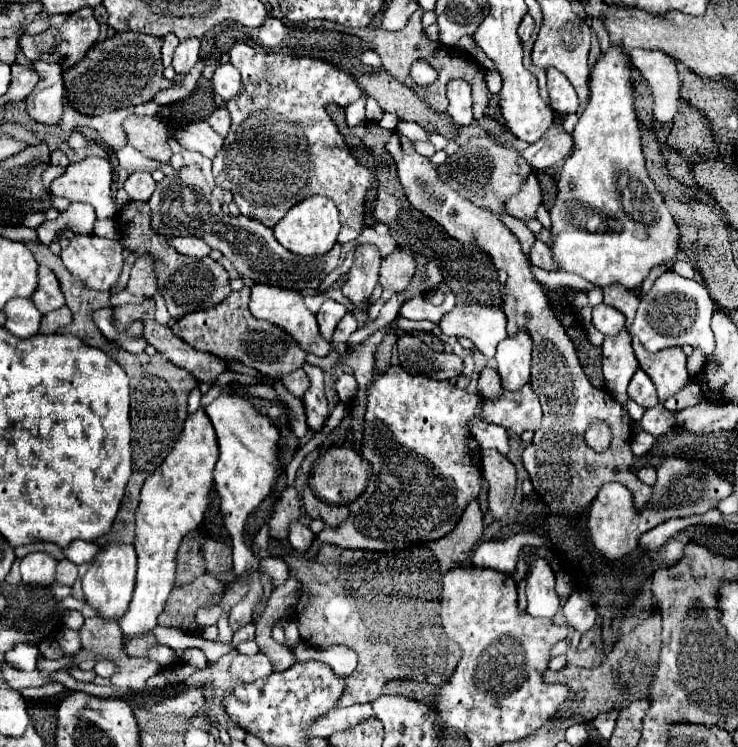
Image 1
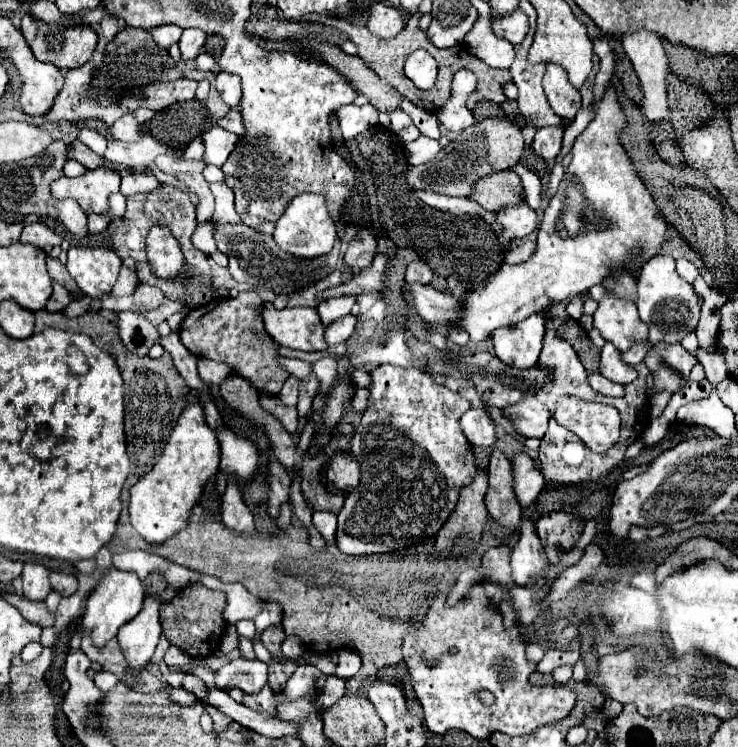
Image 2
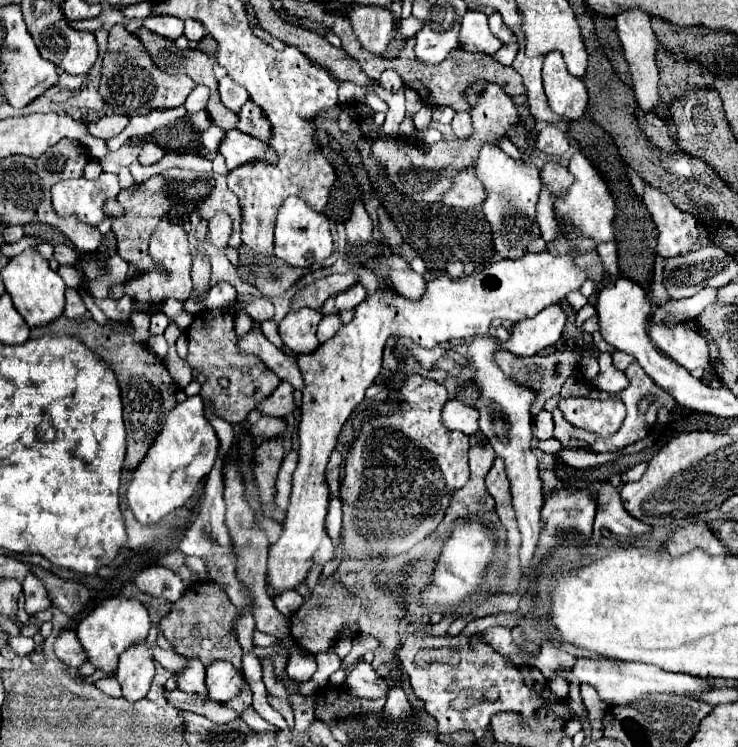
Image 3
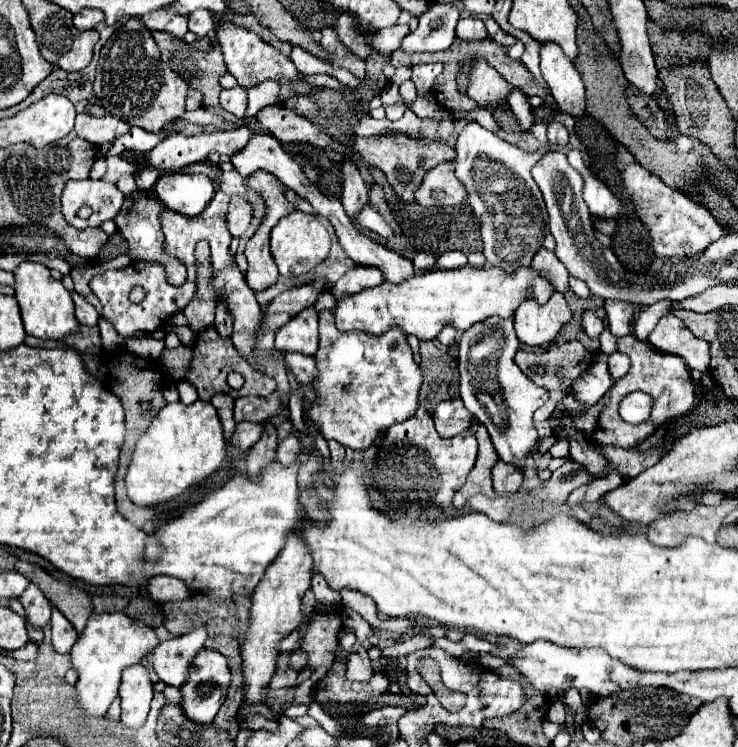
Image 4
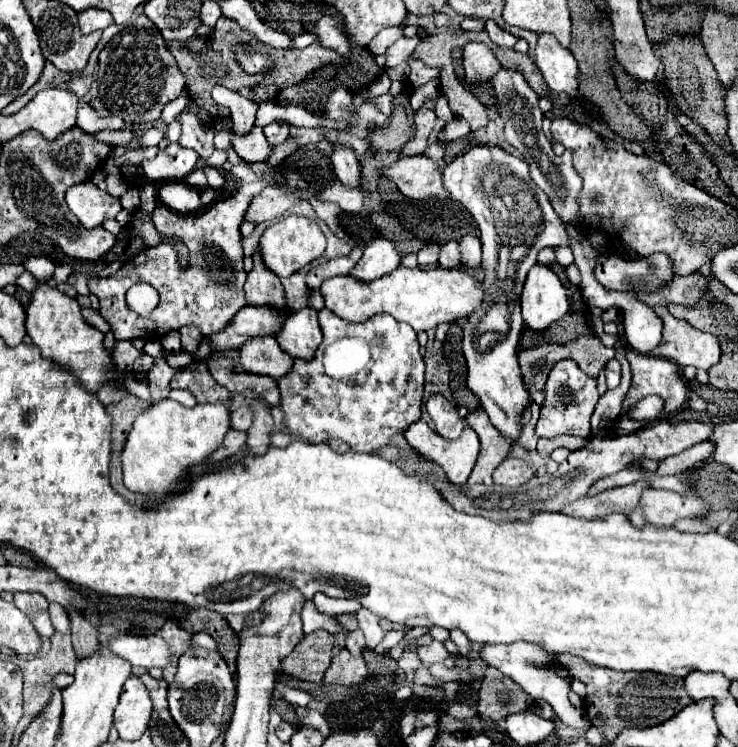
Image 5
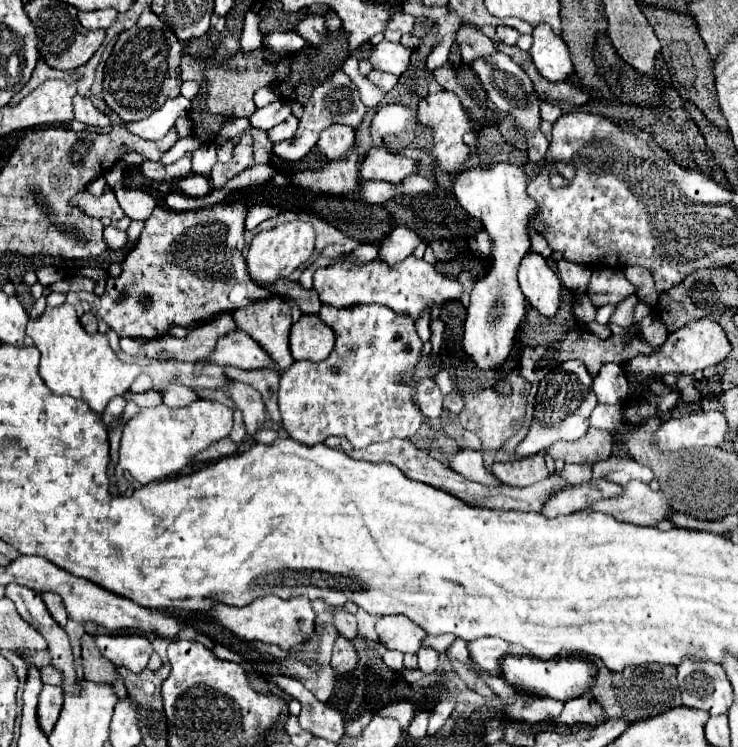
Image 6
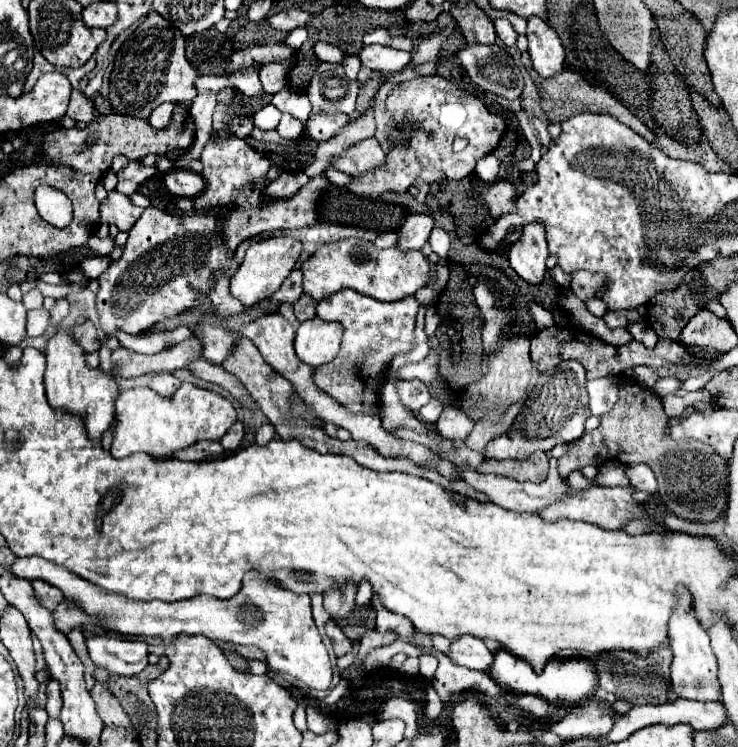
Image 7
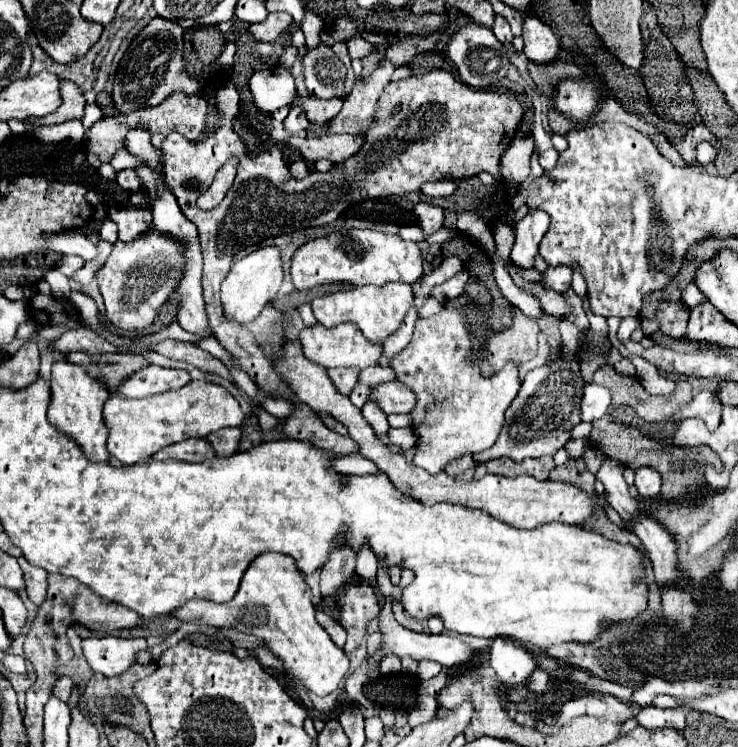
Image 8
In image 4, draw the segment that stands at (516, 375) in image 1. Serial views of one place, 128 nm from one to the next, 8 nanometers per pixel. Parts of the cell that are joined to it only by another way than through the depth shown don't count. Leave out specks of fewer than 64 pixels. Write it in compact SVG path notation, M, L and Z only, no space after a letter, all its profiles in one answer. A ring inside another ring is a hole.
M554 292L544 306L538 306L532 300L522 302L514 314L514 328L520 344L542 346L554 342L560 328L568 324L570 318L572 312L566 298L560 292Z

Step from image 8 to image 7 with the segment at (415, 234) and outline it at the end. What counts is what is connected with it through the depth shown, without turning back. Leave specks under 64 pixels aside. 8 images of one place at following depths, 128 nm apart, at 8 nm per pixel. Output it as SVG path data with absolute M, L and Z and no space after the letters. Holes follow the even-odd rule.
M384 232L384 234L380 234L380 236L374 240L374 246L376 246L376 248L390 248L390 246L396 244L396 240L398 240L398 234L396 234L396 232Z

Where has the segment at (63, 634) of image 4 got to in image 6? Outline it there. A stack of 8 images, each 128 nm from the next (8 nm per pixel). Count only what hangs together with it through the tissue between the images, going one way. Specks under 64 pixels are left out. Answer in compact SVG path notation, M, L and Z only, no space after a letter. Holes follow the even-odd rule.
M46 592L46 594L42 594L42 598L44 598L46 608L48 608L48 612L52 614L52 618L54 618L60 626L66 626L68 616L66 616L66 610L64 610L64 604L62 604L60 596L56 596L56 594L52 594L52 592Z

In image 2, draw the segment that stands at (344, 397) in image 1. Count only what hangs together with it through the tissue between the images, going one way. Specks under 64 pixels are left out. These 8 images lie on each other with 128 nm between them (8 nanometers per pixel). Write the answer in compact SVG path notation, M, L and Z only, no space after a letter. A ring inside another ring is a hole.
M359 368L351 370L351 380L356 389L366 387L371 383L369 374Z

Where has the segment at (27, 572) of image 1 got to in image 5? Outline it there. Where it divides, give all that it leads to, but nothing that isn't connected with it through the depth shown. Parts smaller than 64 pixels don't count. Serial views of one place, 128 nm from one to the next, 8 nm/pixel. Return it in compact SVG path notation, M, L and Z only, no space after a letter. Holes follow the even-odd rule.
M16 592L14 594L14 604L30 618L32 626L40 632L40 636L52 636L54 628L48 616L48 600L40 594L26 594L26 592Z

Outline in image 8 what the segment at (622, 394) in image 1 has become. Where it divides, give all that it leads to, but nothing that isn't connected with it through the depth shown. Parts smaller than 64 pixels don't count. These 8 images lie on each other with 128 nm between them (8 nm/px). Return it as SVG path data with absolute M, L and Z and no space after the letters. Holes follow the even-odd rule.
M558 360L550 366L534 368L526 374L526 380L510 404L504 426L498 434L498 440L492 448L474 454L474 462L484 464L494 458L512 458L520 462L524 458L540 458L540 456L554 456L570 440L570 430L580 424L580 400L582 400L584 380L580 376L580 368L574 360Z

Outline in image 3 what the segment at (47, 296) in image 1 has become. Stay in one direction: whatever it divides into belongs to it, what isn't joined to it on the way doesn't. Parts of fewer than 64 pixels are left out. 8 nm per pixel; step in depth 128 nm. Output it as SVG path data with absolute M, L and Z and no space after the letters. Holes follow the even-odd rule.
M66 288L66 306L64 306L64 316L68 318L78 318L86 314L86 306L82 302L82 298L78 296L76 290Z

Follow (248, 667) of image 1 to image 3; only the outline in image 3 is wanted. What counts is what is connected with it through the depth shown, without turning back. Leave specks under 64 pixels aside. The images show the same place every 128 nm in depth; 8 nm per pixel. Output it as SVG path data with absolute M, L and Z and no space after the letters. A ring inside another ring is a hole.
M214 662L206 670L206 686L210 700L228 702L246 686L246 678L232 664Z

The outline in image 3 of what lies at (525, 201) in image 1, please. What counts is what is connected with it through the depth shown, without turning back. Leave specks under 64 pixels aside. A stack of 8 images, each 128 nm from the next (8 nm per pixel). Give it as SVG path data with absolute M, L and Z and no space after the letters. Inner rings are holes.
M470 168L454 178L452 188L442 198L442 204L458 208L474 208L480 206L484 200L486 200L486 188L478 180L476 172Z

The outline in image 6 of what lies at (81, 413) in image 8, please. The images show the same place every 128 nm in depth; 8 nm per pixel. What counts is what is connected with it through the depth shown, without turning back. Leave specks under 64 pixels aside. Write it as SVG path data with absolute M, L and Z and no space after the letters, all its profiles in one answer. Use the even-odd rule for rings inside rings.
M68 302L56 308L46 306L46 310L40 316L28 322L26 334L42 352L40 376L44 378L46 386L54 394L66 394L88 402L88 406L98 414L104 412L106 404L114 396L120 396L130 388L130 384L141 370L136 363L120 362L120 358L112 352L106 334L88 334L80 324L76 308Z

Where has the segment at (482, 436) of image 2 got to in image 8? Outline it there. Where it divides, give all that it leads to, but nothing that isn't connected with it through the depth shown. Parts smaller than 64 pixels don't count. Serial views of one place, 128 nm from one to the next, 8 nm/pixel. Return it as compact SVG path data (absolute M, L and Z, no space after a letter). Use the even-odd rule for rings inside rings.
M398 380L376 386L370 398L376 400L386 414L406 414L416 406L416 394Z

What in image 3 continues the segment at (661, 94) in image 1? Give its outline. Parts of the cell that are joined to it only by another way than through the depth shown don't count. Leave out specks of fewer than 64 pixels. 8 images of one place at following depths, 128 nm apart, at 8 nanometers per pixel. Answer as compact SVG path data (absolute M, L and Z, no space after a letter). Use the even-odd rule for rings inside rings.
M628 10L624 14L618 14L616 16L616 32L618 32L620 44L624 48L624 56L628 60L630 72L632 72L638 108L644 110L644 112L652 112L658 98L660 98L660 94L658 94L658 66L656 66L658 42L656 42L656 36L652 32L650 18L640 10Z

